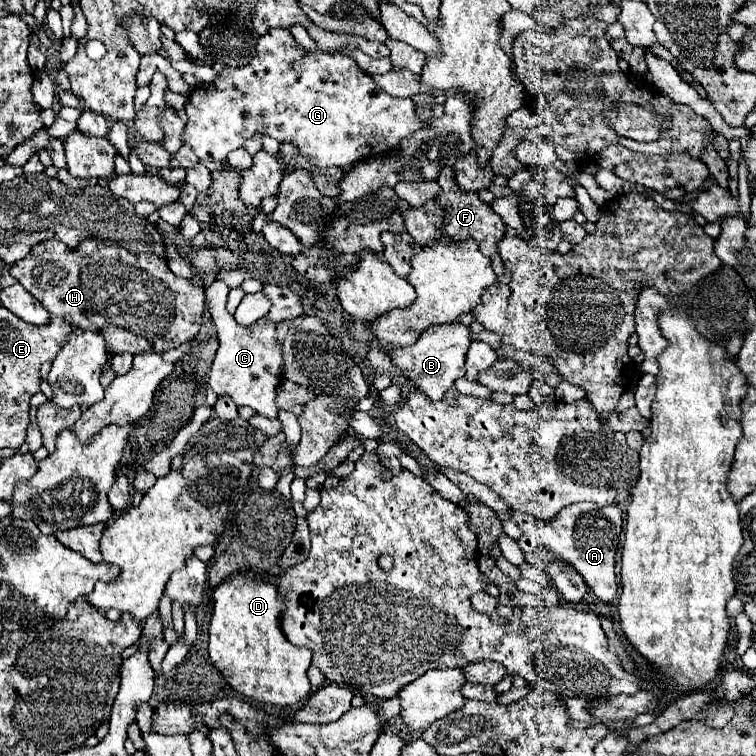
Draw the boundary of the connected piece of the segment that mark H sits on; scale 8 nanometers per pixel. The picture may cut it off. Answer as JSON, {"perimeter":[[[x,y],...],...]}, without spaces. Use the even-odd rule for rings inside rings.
{"perimeter":[[[57,239],[37,243],[29,255],[11,265],[9,275],[15,277],[31,295],[35,295],[51,315],[67,319],[73,327],[101,333],[109,353],[165,353],[187,341],[191,341],[201,327],[201,315],[205,309],[205,289],[191,283],[191,279],[177,277],[169,271],[167,261],[153,253],[133,253],[123,247],[105,245],[99,239],[85,239],[77,249],[69,249]]]}

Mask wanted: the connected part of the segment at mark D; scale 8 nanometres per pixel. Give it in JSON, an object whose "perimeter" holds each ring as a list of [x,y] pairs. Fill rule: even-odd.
{"perimeter":[[[235,573],[213,591],[213,615],[209,623],[209,657],[227,683],[241,695],[269,705],[293,707],[311,693],[307,669],[311,649],[295,647],[279,629],[283,597],[277,587],[261,581],[259,573]]]}

